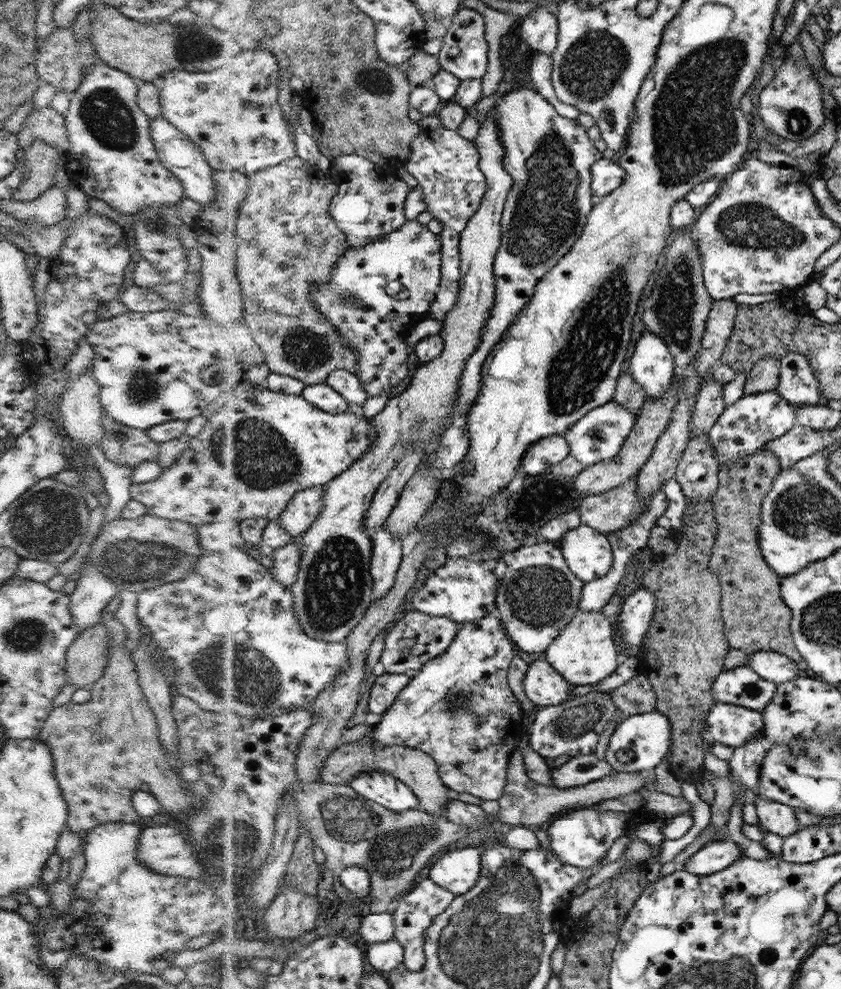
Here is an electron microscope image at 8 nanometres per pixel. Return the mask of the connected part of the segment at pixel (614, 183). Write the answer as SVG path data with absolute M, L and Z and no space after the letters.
M602 157L591 166L591 191L592 194L606 197L614 189L623 184L626 170L618 162Z

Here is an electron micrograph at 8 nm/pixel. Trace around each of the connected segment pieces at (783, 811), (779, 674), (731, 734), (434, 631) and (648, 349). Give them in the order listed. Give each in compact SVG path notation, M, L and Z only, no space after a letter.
M761 796L755 798L755 807L759 816L759 824L762 824L765 830L774 836L784 839L799 832L800 824L793 807Z
M761 650L748 656L749 662L746 665L768 682L777 683L779 686L799 677L799 666L788 655Z
M716 703L706 718L706 727L713 742L738 748L748 740L760 736L766 749L770 741L764 736L764 716L761 711L747 707Z
M416 610L407 612L400 617L386 638L381 662L388 673L417 673L426 663L449 651L462 627L463 624L450 617L432 616Z
M646 329L634 346L630 358L630 374L636 379L647 394L647 399L661 397L675 380L675 357L667 342L654 331Z

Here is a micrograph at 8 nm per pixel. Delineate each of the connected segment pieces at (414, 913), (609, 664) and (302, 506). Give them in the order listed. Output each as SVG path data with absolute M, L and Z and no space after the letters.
M426 874L418 881L416 887L398 899L392 911L396 917L396 936L405 948L404 965L410 970L416 972L421 971L427 963L427 954L425 944L427 941L427 930L435 924L435 920L444 914L452 903L456 900L457 894L440 886L440 883L434 882L431 877Z
M580 608L545 650L544 658L575 686L596 685L604 678L608 678L621 662L613 635L613 626L606 614L601 610L596 612Z
M327 485L302 490L292 499L291 505L280 518L281 523L295 538L302 537L320 518L326 507Z

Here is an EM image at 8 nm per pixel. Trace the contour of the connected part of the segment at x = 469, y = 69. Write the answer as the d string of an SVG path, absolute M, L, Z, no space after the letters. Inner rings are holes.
M461 8L456 14L455 18L450 24L442 50L438 54L441 60L441 67L449 70L459 76L463 81L472 80L473 78L480 78L486 74L486 66L488 66L488 42L485 38L485 25L482 14L470 8ZM454 48L460 49L460 54L456 57L450 56L450 50Z

